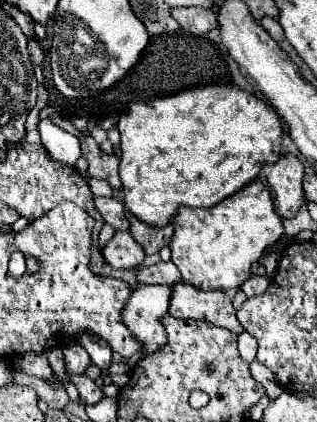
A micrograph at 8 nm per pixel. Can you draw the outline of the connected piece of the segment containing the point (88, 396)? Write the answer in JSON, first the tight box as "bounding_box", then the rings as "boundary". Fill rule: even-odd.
{"bounding_box":[71,377,103,405],"boundary":[[[71,377],[71,381],[75,383],[75,387],[79,389],[81,399],[85,401],[85,405],[95,405],[101,401],[103,393],[101,389],[95,385],[95,381],[91,381],[89,377]]]}

